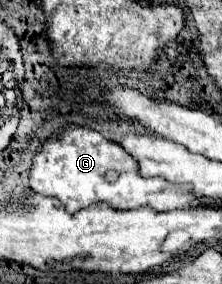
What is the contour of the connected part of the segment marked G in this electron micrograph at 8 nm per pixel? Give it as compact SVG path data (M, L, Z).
M65 123L57 133L51 133L47 139L41 141L29 169L29 187L35 193L57 197L69 213L75 213L95 203L105 203L117 211L127 211L135 207L169 211L201 205L201 201L193 197L187 187L169 185L159 177L141 177L137 173L135 159L127 155L121 145L77 123Z

